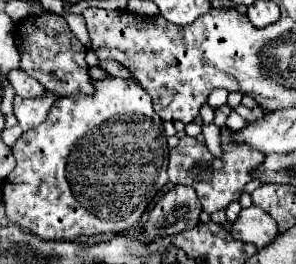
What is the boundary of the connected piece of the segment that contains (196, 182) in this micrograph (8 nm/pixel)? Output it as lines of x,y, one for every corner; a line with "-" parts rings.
222,130
222,150
224,150
222,158
214,158
202,142
198,142
196,138
190,138
190,136
180,138
178,146
170,150
170,164
168,164
170,182
192,186
202,202
204,212
208,212
208,214
212,214
216,210
224,210
230,202
238,200
240,194
244,192
244,184
248,184
252,180
250,170
256,168
258,164
262,164
262,160
264,160
264,154
260,154
258,150
232,144
228,130

